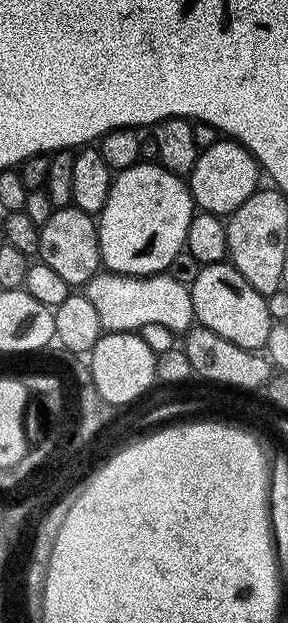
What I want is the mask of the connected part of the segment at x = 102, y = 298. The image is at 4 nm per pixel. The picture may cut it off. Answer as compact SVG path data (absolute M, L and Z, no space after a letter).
M113 272L95 273L85 283L84 293L92 300L103 331L112 334L138 332L146 324L162 324L182 334L195 323L193 291L187 286L170 278L167 273L155 275L116 274Z

